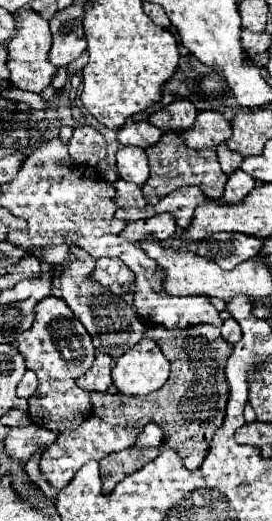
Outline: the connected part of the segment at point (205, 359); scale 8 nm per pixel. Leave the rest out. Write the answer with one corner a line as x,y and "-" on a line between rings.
197,325
197,327
187,327
187,329
179,329
179,331
169,331
165,327
151,327
149,337
161,345
163,355
171,361
171,375
167,379
167,383
151,393
151,395
143,395
143,397
127,397
127,395
109,395
109,393
91,393
91,411
95,417
103,419
105,423
127,423
127,421
139,421
139,419
149,419
155,421
161,429
163,429
163,441
165,445
177,449
183,457
183,463
189,471
195,471
201,467
211,439
215,435
215,431
223,425
223,415
227,409
227,379
225,379
225,363
231,357
233,345
227,343
221,337
221,329
213,327
213,325

